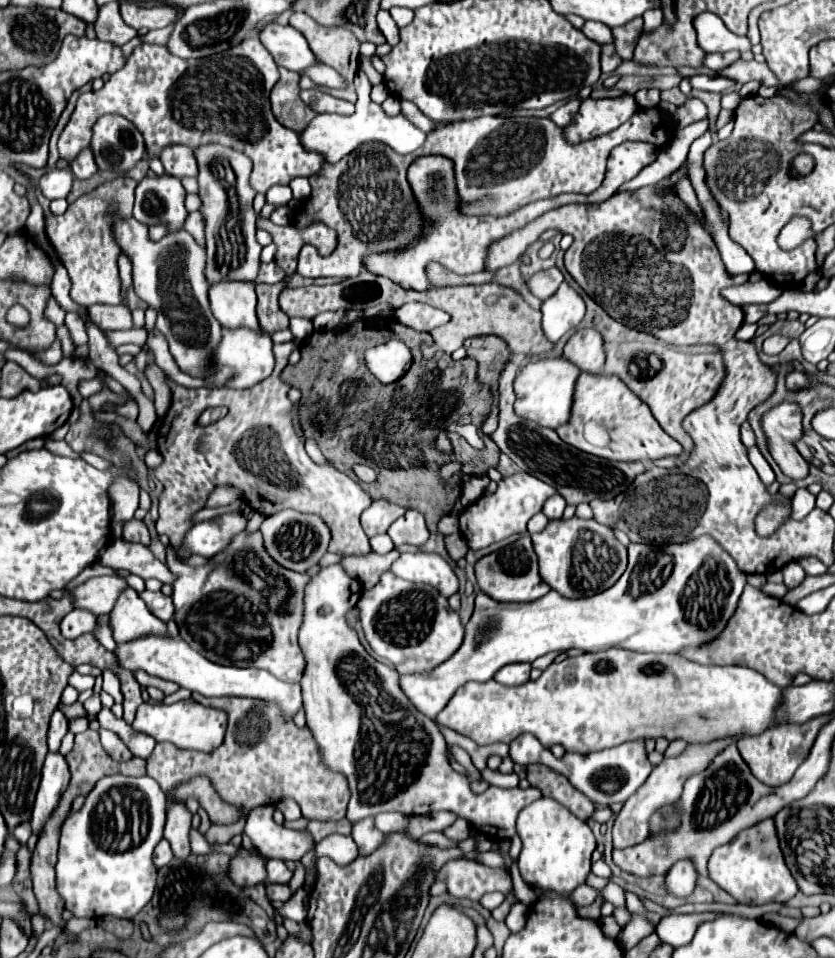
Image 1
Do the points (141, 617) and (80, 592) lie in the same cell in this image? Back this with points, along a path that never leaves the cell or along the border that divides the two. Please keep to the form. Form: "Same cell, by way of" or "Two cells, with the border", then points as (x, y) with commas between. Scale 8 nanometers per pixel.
Two cells, with the border (109, 613), (111, 609), (114, 609), (115, 603), (118, 601), (119, 595), (122, 594), (123, 591), (129, 589), (129, 587)

